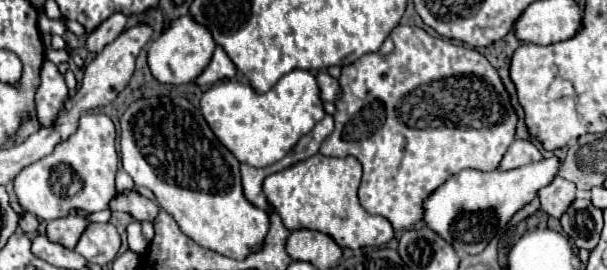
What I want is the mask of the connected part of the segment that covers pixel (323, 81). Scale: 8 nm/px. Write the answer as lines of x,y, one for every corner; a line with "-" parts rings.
324,70
316,74
316,82
318,82
318,88
320,88
320,98
326,100
326,102
334,102
340,94
340,86
338,86
338,80
328,76

